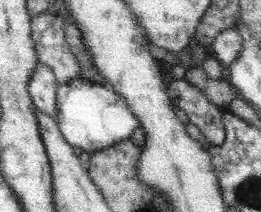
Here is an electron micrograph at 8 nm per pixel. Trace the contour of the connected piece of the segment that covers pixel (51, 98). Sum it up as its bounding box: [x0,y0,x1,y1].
[30,61,58,119]

